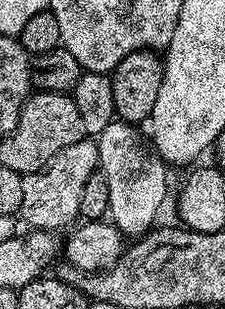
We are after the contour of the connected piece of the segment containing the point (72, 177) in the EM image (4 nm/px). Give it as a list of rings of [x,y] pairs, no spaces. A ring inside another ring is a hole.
[[[85,136],[80,142],[69,144],[69,148],[61,148],[49,164],[45,164],[36,174],[24,177],[19,209],[21,218],[28,222],[28,227],[36,230],[59,232],[62,226],[70,227],[79,218],[85,180],[89,180],[89,176],[99,169],[98,148],[90,137]]]

